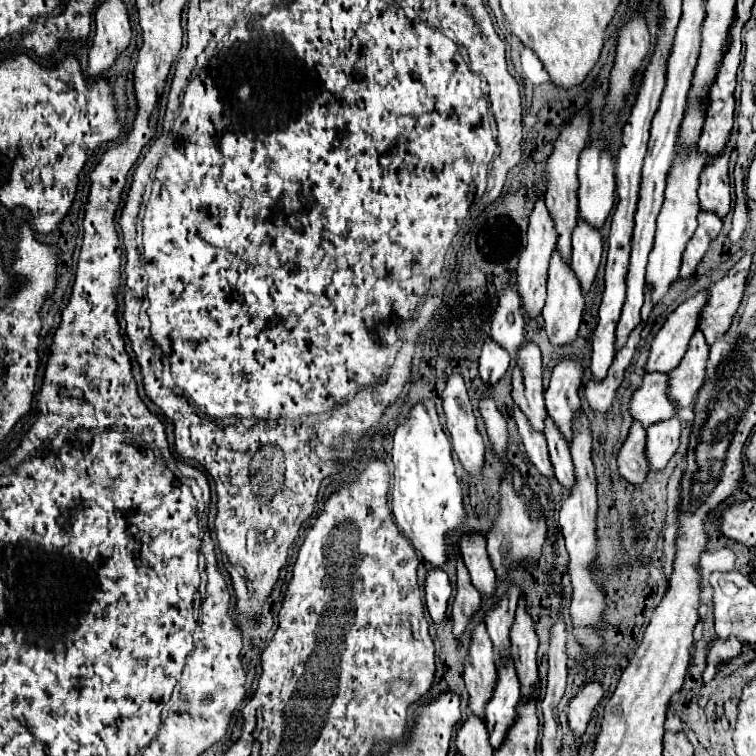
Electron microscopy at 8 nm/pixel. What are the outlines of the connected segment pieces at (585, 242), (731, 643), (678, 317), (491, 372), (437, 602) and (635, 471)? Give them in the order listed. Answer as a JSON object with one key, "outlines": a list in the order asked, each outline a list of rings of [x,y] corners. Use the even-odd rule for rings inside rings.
{"outlines":[[[[577,217],[577,227],[573,229],[571,267],[577,273],[583,291],[591,289],[591,283],[599,267],[599,259],[601,259],[601,231],[593,229],[593,225]]],[[[719,637],[713,639],[707,649],[707,665],[703,671],[703,681],[705,683],[711,681],[715,677],[717,665],[735,659],[739,653],[741,653],[741,643],[735,637],[729,637],[729,641],[721,641]]],[[[701,291],[695,297],[689,297],[667,317],[651,341],[645,373],[669,373],[675,365],[679,365],[687,351],[687,343],[697,329],[699,311],[705,303],[707,291]]],[[[487,337],[485,343],[483,343],[481,357],[479,357],[481,379],[487,385],[497,383],[505,375],[505,371],[509,367],[509,361],[511,361],[511,355],[505,349],[501,349],[501,345],[497,345],[497,341]]],[[[431,569],[425,577],[425,603],[431,619],[437,623],[445,617],[447,601],[451,597],[451,583],[443,569]]],[[[633,423],[629,429],[629,435],[617,453],[617,465],[619,465],[619,475],[627,483],[643,483],[645,475],[649,471],[649,463],[645,459],[645,429],[641,423]]]]}

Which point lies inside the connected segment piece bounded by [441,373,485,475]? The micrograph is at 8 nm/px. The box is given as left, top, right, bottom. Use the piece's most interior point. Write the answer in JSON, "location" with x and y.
{"location":[467,443]}

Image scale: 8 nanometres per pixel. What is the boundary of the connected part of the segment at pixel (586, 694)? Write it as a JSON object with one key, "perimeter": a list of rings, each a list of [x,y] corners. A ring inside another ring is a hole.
{"perimeter":[[[599,681],[583,683],[581,689],[575,693],[575,697],[569,701],[569,725],[577,735],[583,735],[587,729],[587,723],[591,719],[593,709],[603,697],[603,687]]]}

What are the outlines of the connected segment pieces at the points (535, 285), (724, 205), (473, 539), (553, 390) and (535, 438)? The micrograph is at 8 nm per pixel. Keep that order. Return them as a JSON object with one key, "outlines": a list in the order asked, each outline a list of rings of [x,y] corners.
{"outlines":[[[[543,197],[535,201],[533,213],[529,217],[529,231],[527,231],[527,247],[521,253],[519,267],[517,267],[517,289],[523,297],[523,313],[525,317],[535,317],[541,313],[545,305],[545,291],[547,291],[547,267],[553,247],[557,243],[557,231],[553,229],[553,217],[549,217],[549,209],[545,207]]],[[[725,149],[705,165],[699,177],[699,199],[703,211],[725,217],[729,211],[729,151]]],[[[469,533],[461,537],[461,553],[465,565],[471,573],[473,585],[479,589],[481,595],[491,597],[495,593],[497,577],[493,573],[489,553],[485,549],[485,535],[483,533]]],[[[583,357],[561,359],[553,367],[551,383],[545,391],[547,413],[553,417],[553,421],[557,423],[561,433],[567,437],[567,441],[571,441],[571,437],[573,437],[573,431],[571,431],[573,415],[575,415],[575,411],[581,409],[577,389],[581,385],[583,373],[585,373]]],[[[513,405],[513,419],[517,423],[517,431],[521,435],[521,441],[525,445],[529,459],[533,461],[533,465],[541,471],[541,475],[553,477],[553,465],[549,461],[549,449],[545,445],[545,435],[541,431],[533,429],[529,419],[521,413],[521,409],[517,405]]]]}

